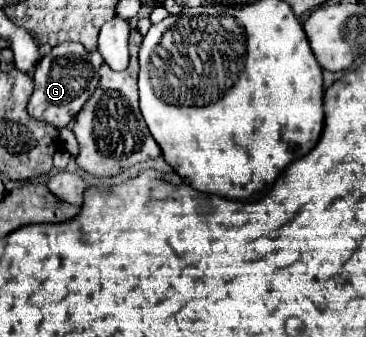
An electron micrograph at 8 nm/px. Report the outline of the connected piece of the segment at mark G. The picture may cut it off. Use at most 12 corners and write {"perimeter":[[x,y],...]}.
{"perimeter":[[55,46],[35,68],[29,114],[67,126],[99,84],[101,54]]}

